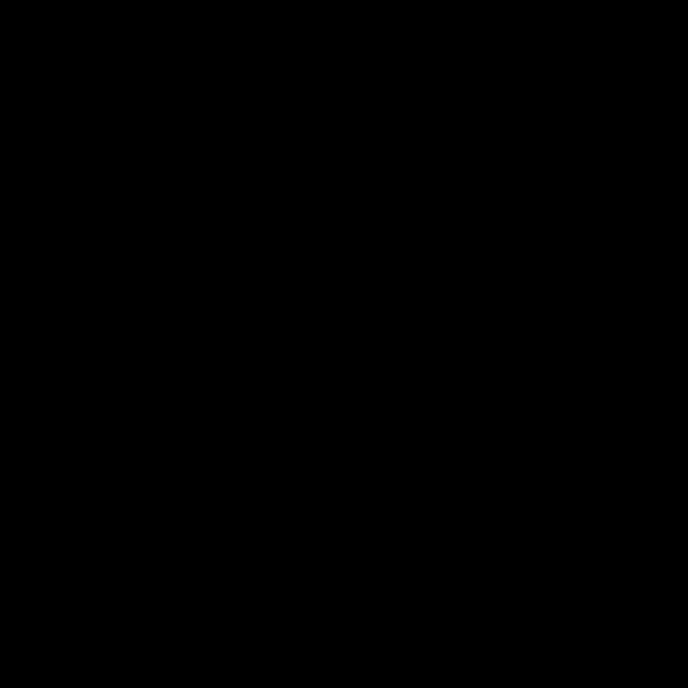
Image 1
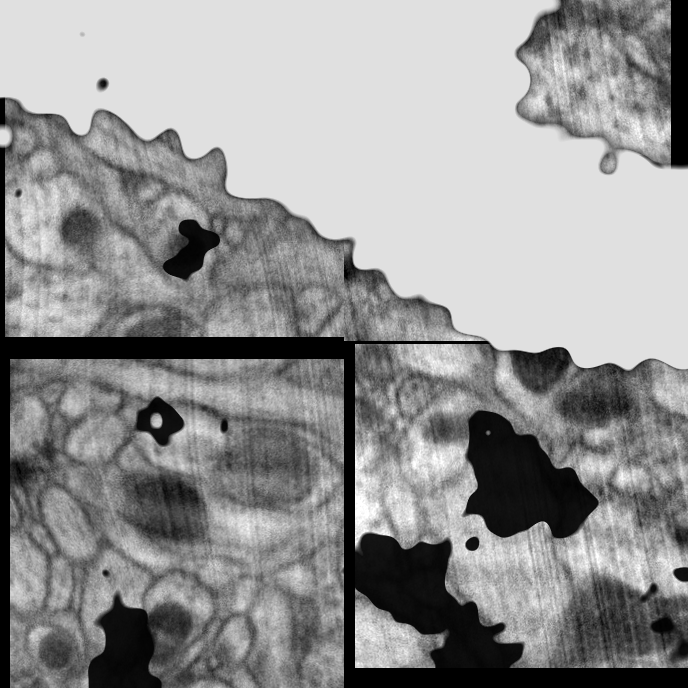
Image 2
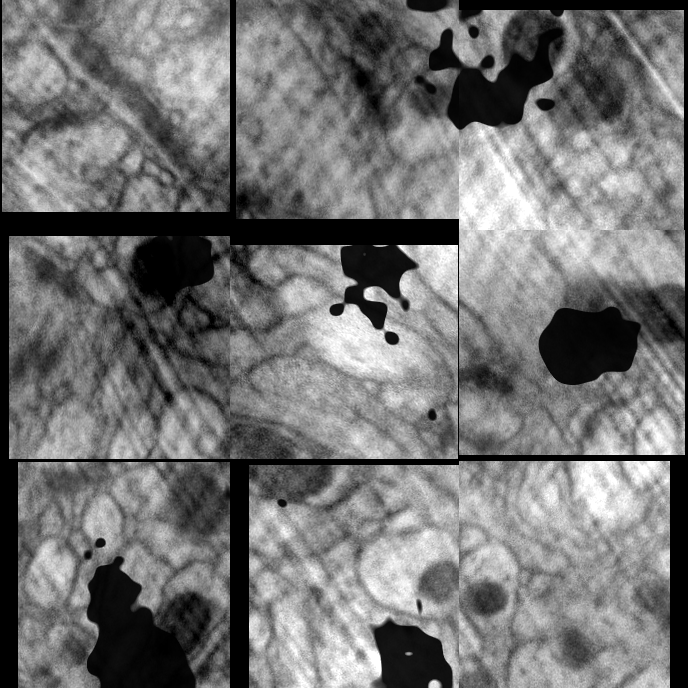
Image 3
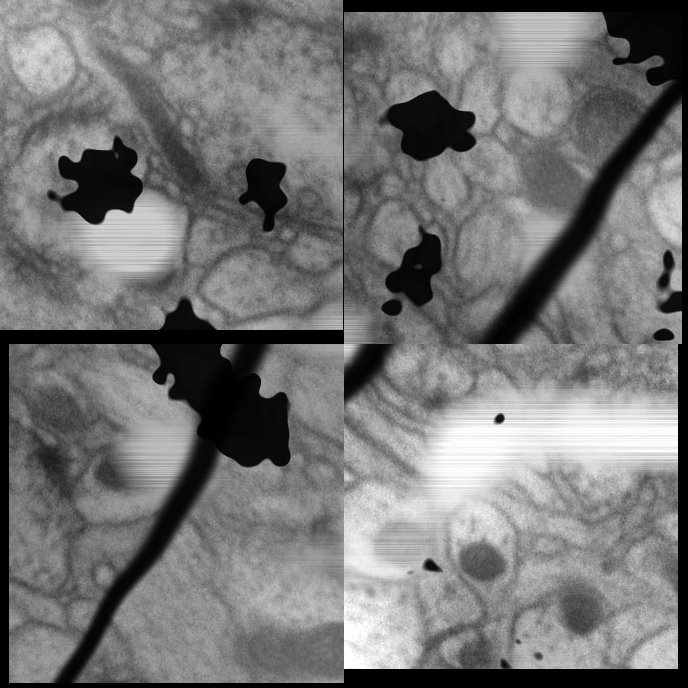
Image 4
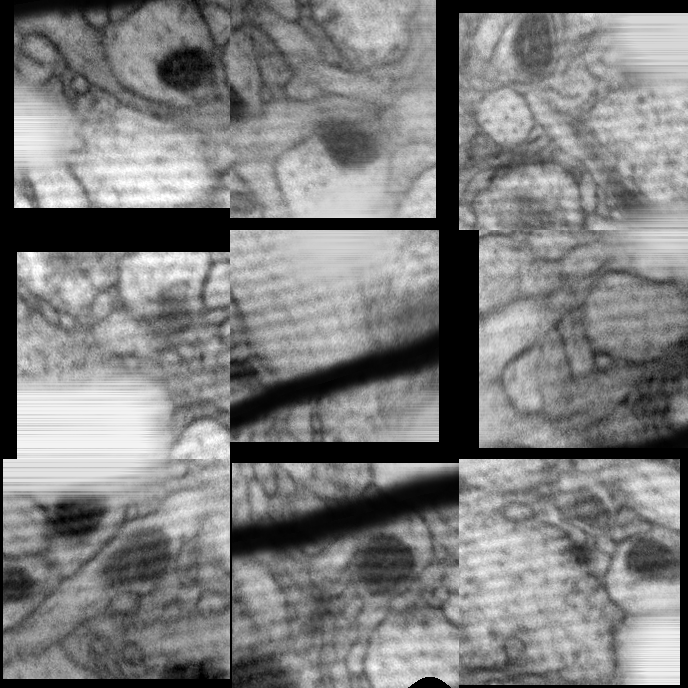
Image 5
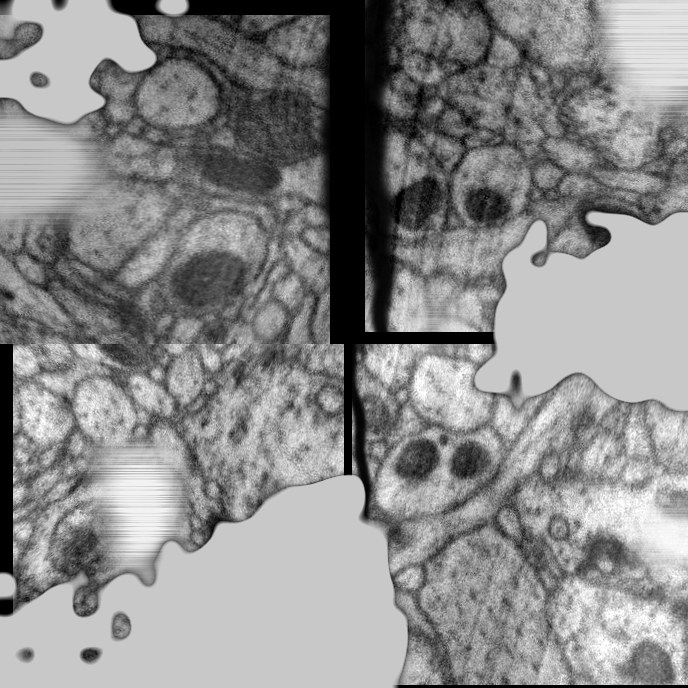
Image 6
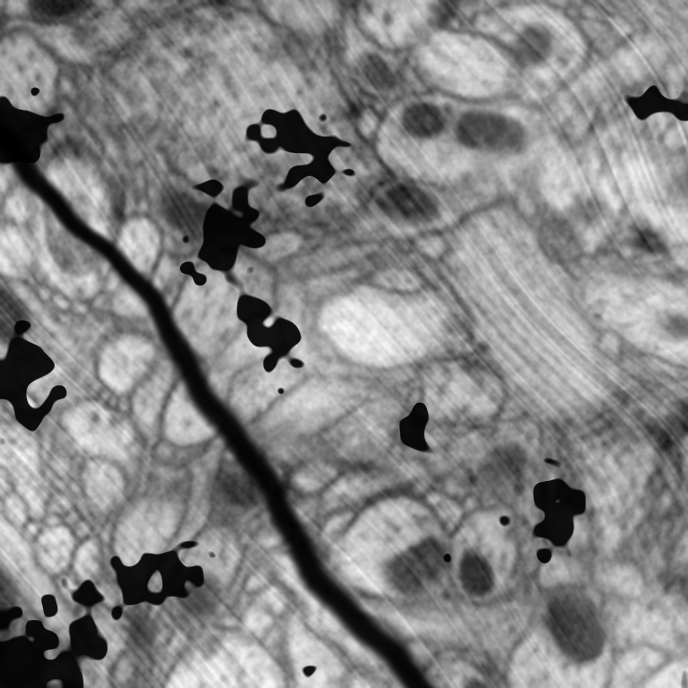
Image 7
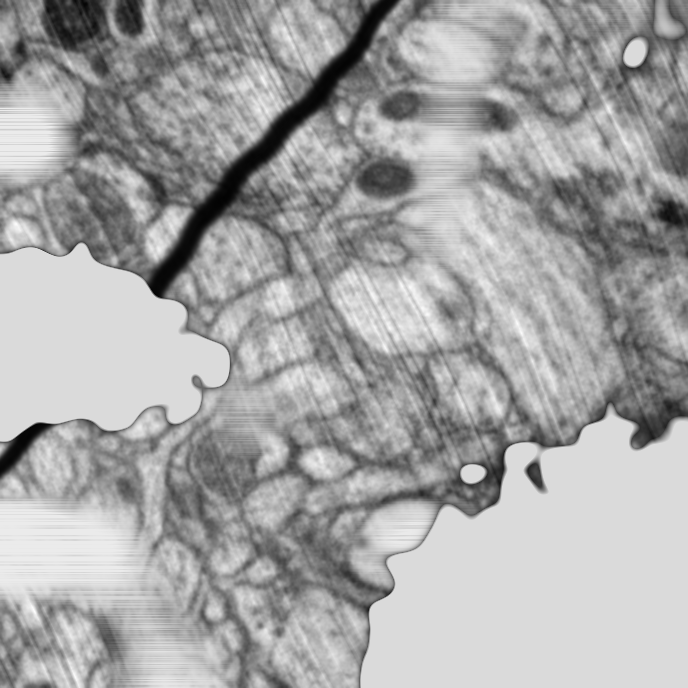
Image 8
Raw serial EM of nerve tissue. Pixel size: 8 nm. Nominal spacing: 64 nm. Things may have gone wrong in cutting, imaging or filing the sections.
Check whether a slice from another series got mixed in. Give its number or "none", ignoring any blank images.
none

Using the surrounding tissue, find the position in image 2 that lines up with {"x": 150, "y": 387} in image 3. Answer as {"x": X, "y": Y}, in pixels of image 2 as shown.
{"x": 125, "y": 394}

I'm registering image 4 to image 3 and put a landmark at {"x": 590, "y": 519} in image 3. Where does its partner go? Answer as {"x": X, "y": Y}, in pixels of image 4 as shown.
{"x": 585, "y": 480}

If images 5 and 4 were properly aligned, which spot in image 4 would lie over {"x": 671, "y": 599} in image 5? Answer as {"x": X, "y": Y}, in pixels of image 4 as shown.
{"x": 134, "y": 508}

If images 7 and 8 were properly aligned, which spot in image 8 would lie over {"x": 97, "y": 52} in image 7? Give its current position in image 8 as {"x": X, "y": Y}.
{"x": 120, "y": 82}

